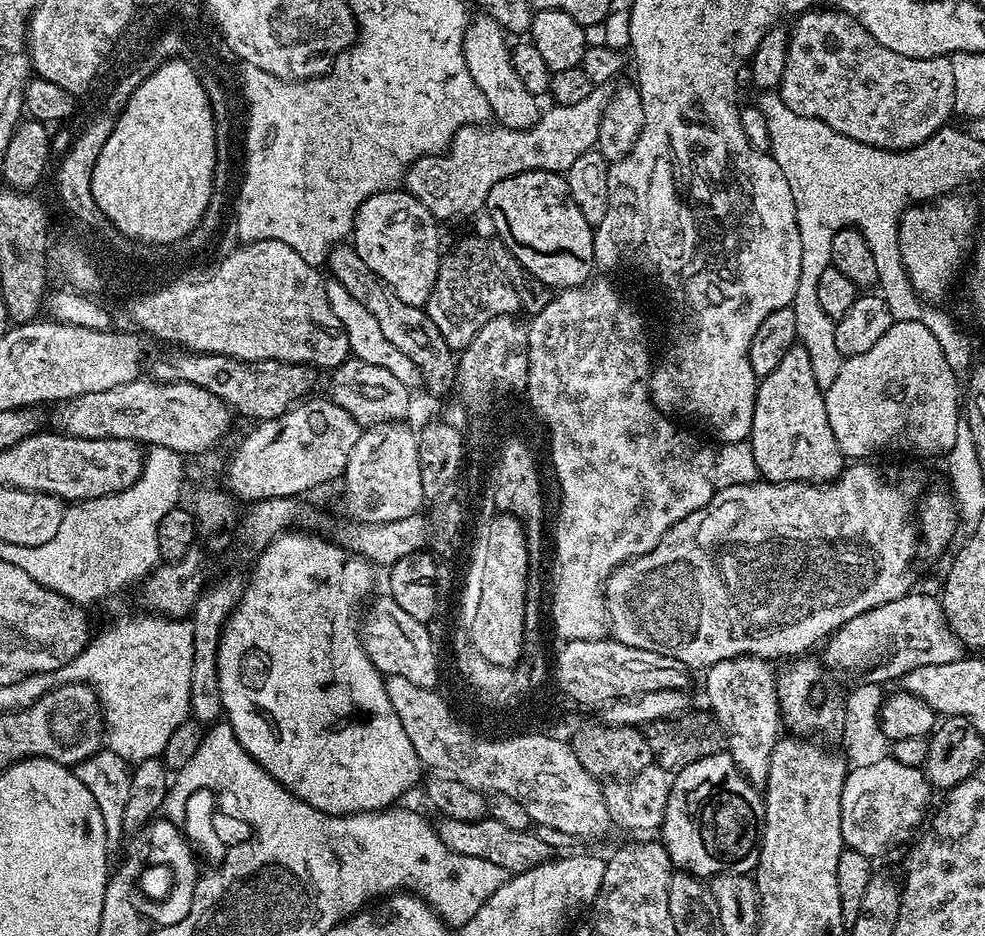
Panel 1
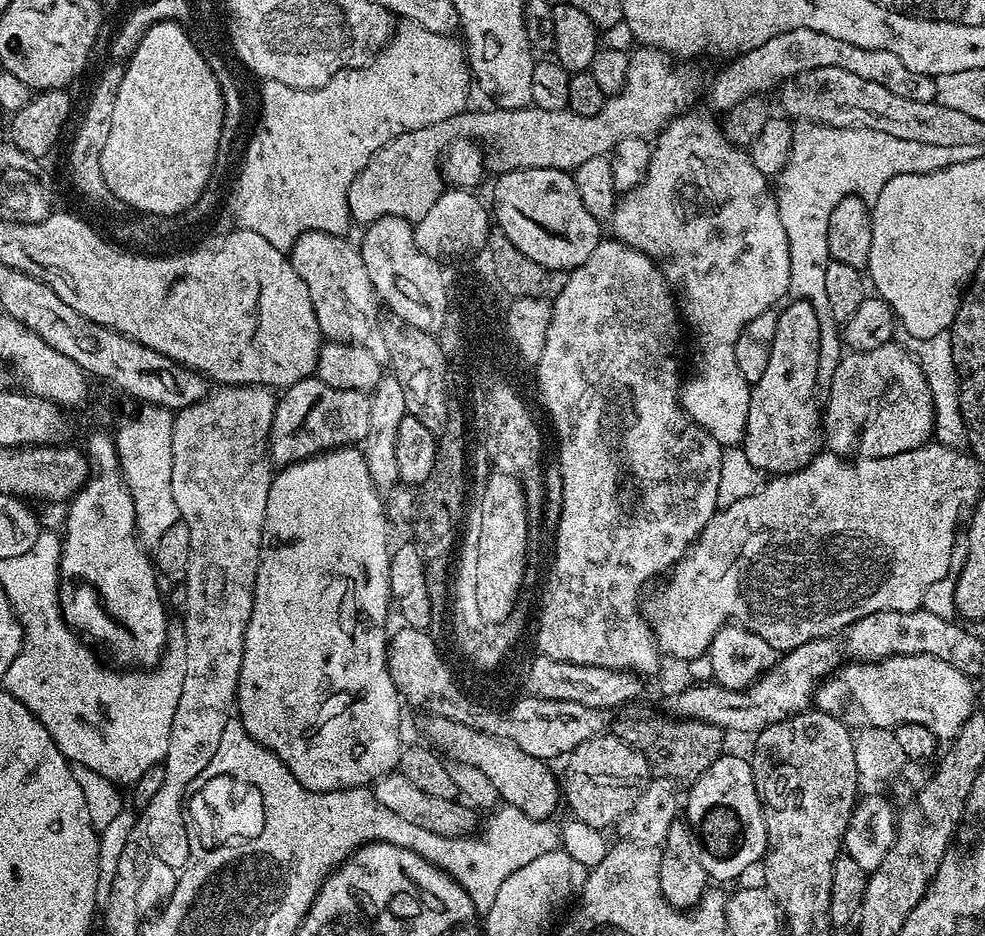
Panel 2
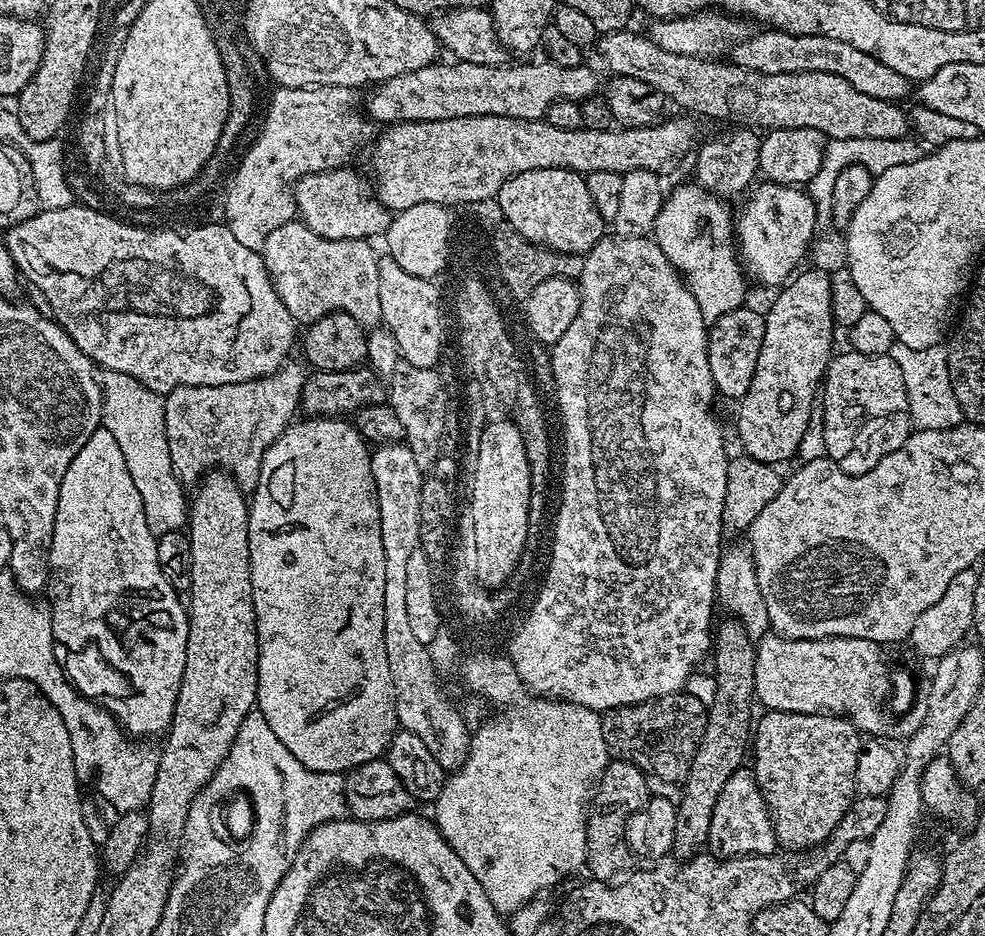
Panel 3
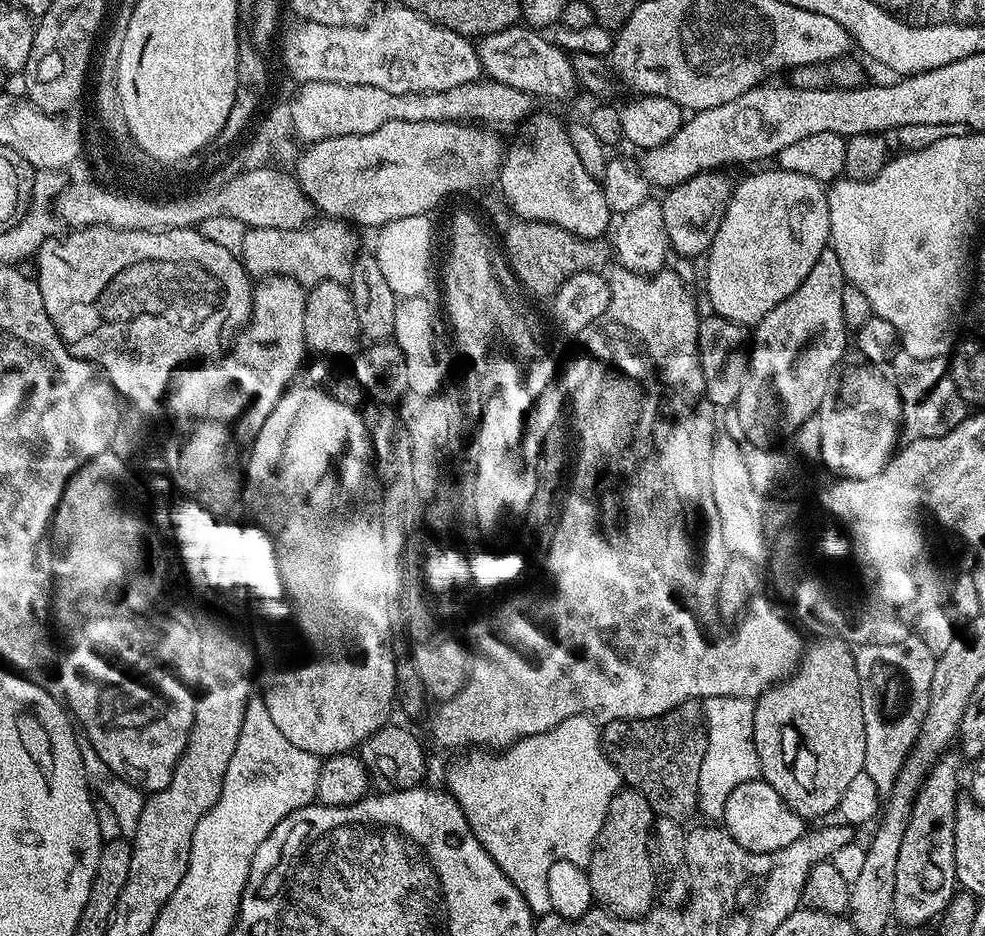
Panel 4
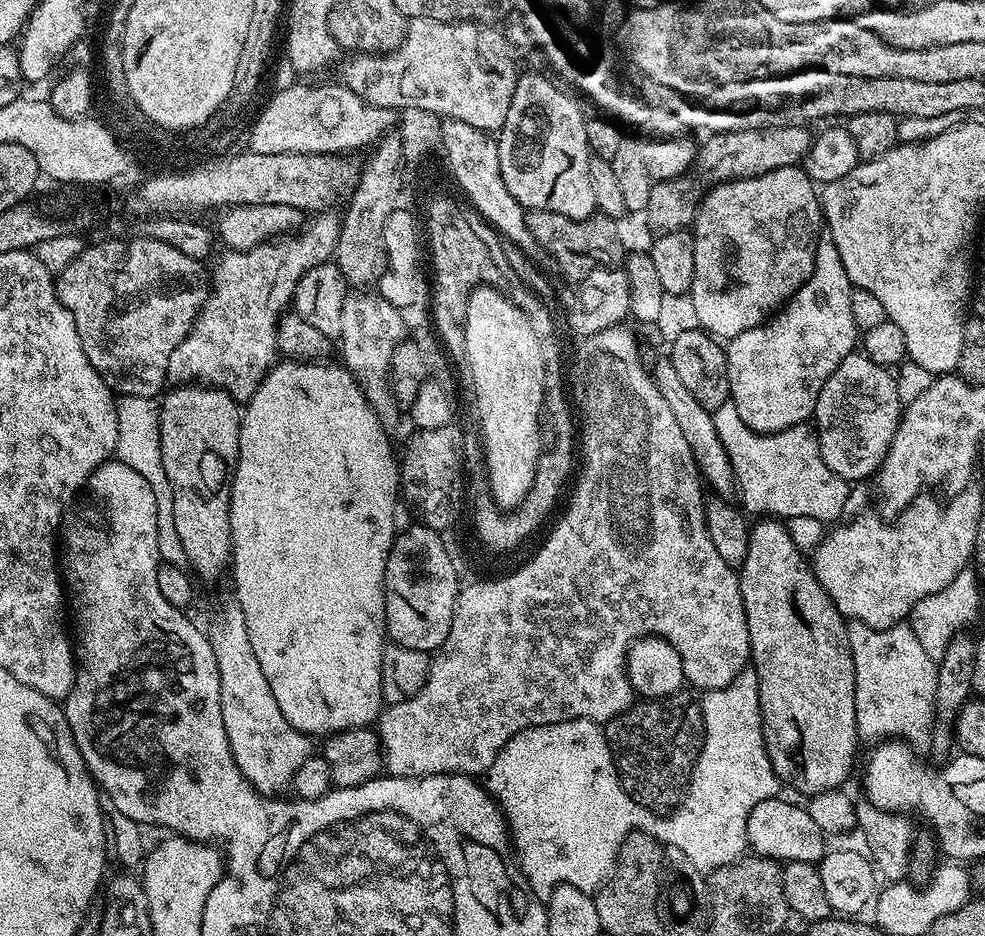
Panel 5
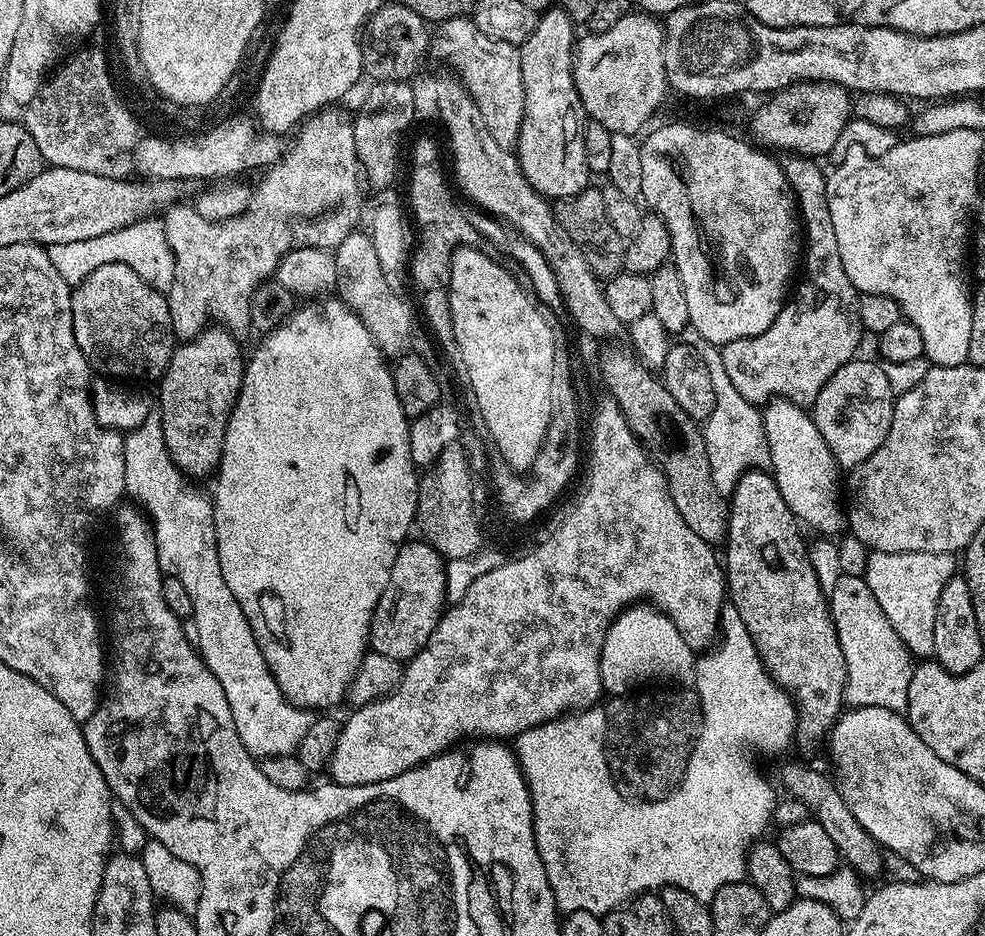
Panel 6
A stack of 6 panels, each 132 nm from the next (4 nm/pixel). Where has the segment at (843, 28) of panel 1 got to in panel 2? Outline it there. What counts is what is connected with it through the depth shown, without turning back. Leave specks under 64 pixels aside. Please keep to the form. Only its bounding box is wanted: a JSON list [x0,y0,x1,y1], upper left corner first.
[711,28,938,114]

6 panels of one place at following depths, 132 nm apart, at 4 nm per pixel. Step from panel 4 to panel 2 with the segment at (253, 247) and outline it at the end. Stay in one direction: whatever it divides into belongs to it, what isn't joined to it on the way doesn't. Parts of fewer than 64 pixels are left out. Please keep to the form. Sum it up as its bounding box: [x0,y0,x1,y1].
[290,232,387,362]

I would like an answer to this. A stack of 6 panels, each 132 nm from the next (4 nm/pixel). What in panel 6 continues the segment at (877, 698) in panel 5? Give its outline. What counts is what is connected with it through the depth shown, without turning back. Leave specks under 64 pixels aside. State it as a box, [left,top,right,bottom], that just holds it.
[828,572,915,713]

